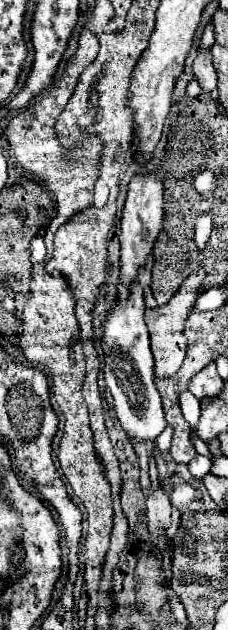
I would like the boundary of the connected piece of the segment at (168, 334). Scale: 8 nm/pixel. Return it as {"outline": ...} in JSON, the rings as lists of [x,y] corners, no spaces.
{"outline":[[[198,268],[196,272],[192,272],[186,278],[188,286],[180,286],[180,290],[172,296],[172,300],[168,304],[158,306],[158,308],[146,308],[146,326],[150,332],[150,344],[152,344],[152,352],[154,352],[154,360],[156,360],[156,378],[168,378],[168,376],[176,374],[184,362],[186,348],[188,348],[188,342],[184,338],[184,324],[186,324],[186,318],[190,316],[192,306],[198,300],[198,292],[202,288],[204,278],[206,278],[204,268]]]}

